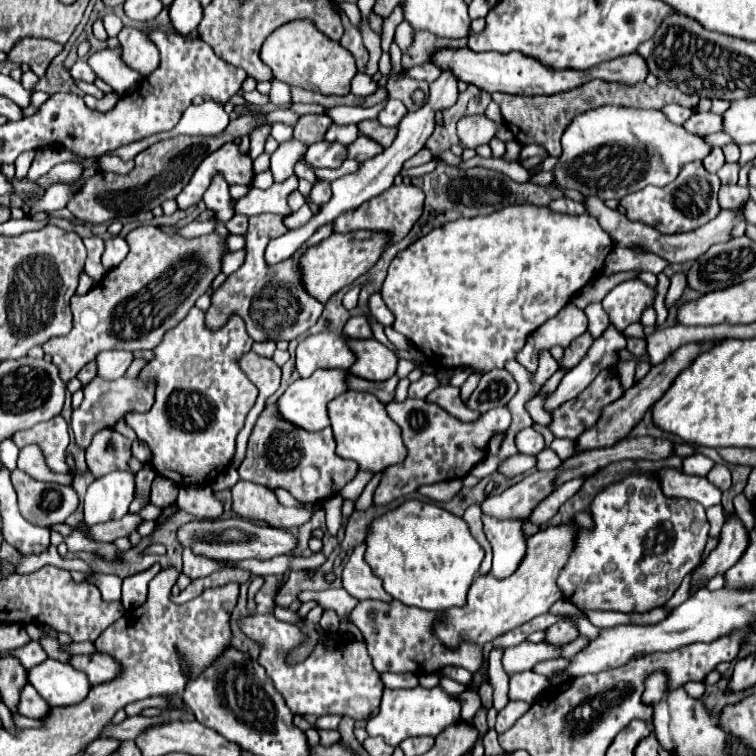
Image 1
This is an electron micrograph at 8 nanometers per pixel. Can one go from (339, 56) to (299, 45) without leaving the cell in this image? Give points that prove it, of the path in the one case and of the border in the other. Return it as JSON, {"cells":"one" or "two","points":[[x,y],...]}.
{"cells":"one","points":[[327,66]]}

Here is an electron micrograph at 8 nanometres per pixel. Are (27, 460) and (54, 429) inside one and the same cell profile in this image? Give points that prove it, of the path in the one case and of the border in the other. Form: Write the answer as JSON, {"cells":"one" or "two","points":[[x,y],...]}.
{"cells":"two","points":[[19,450],[25,446],[38,446],[41,449],[41,454],[44,456],[45,466],[48,466],[49,470],[56,473],[67,472]]}

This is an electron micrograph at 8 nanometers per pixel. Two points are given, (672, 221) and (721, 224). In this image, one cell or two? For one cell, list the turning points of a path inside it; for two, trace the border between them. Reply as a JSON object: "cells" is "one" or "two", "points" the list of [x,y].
{"cells":"two","points":[[626,214],[629,220],[647,223],[658,228],[662,233],[673,235],[674,233],[693,231],[709,223],[718,215],[721,209]]}

